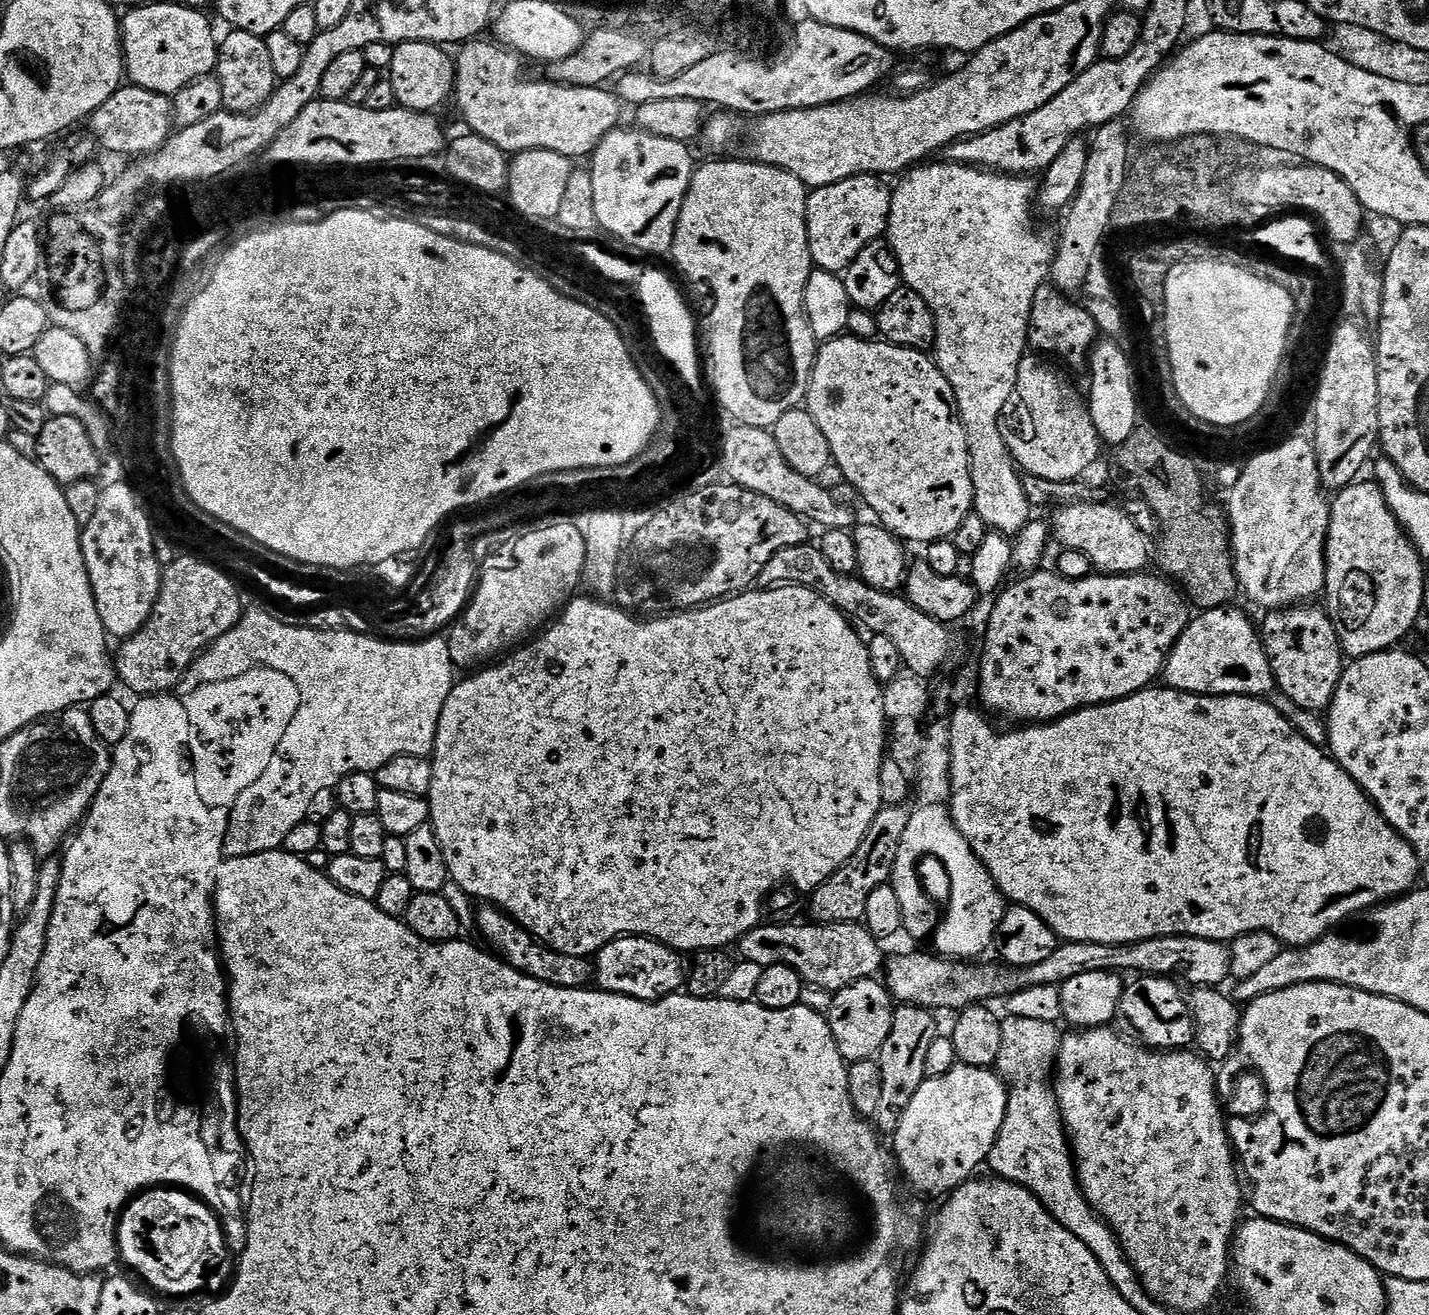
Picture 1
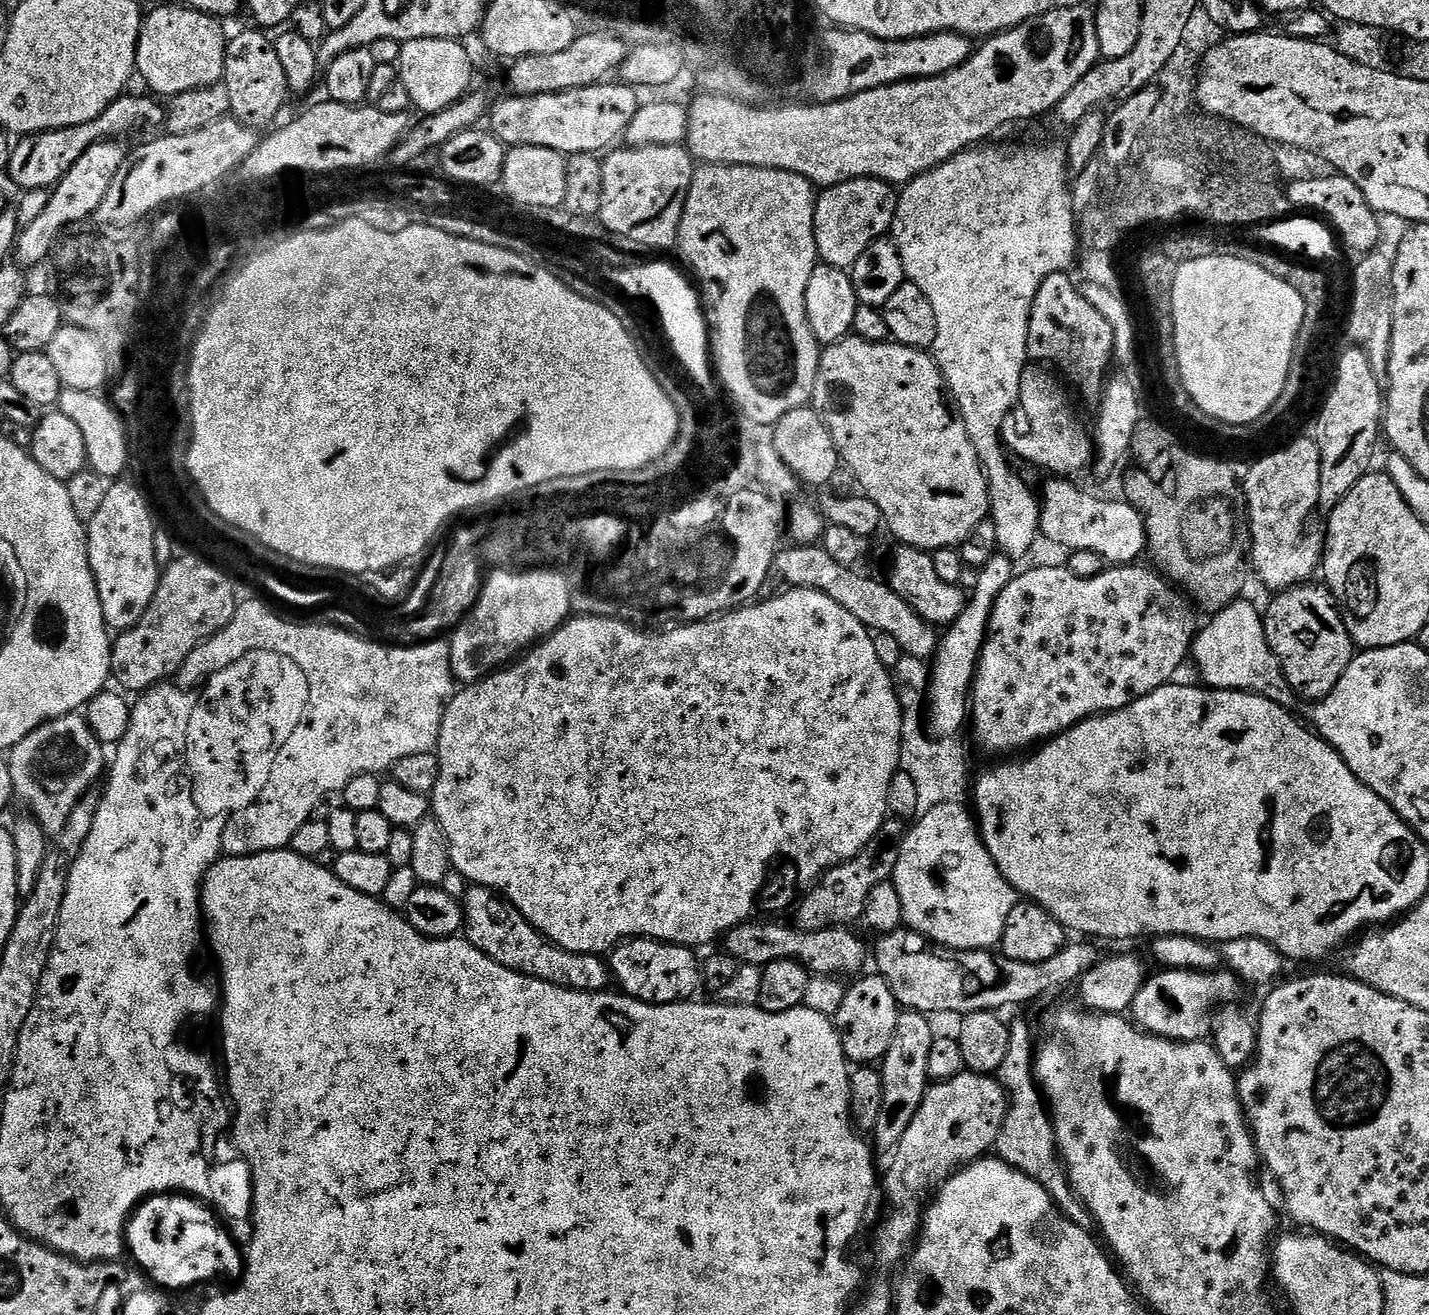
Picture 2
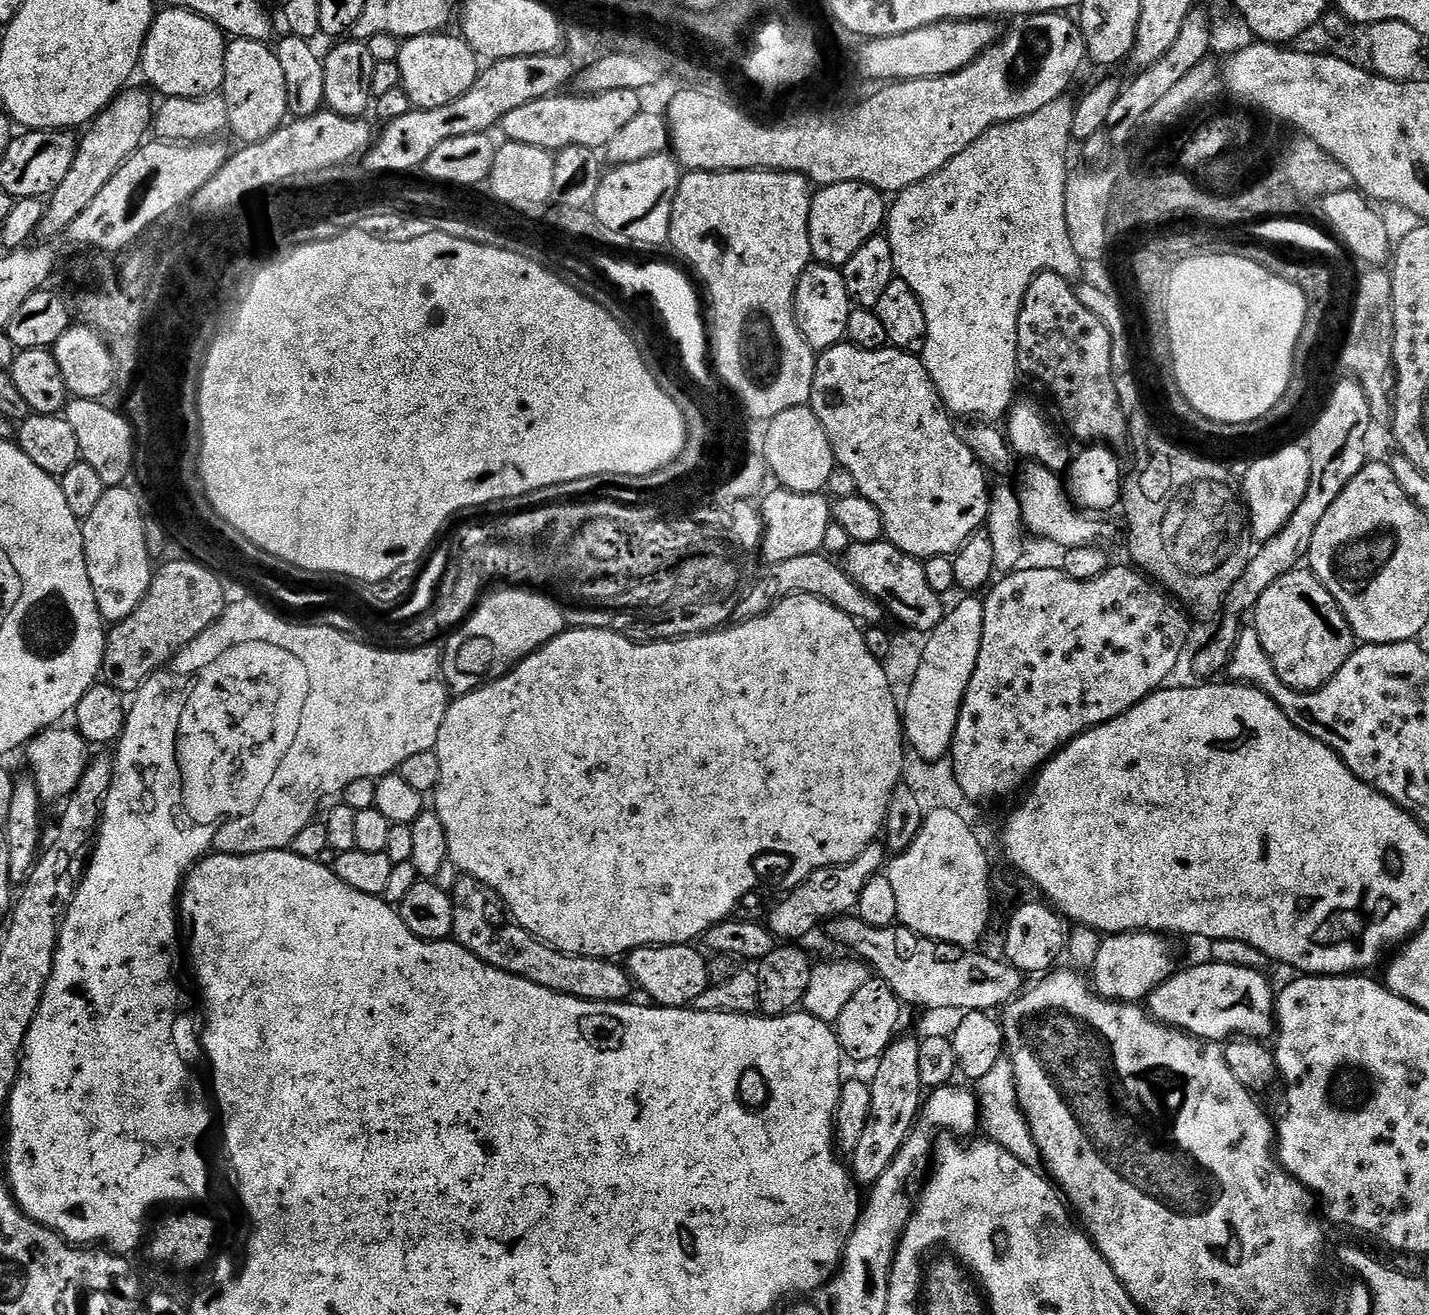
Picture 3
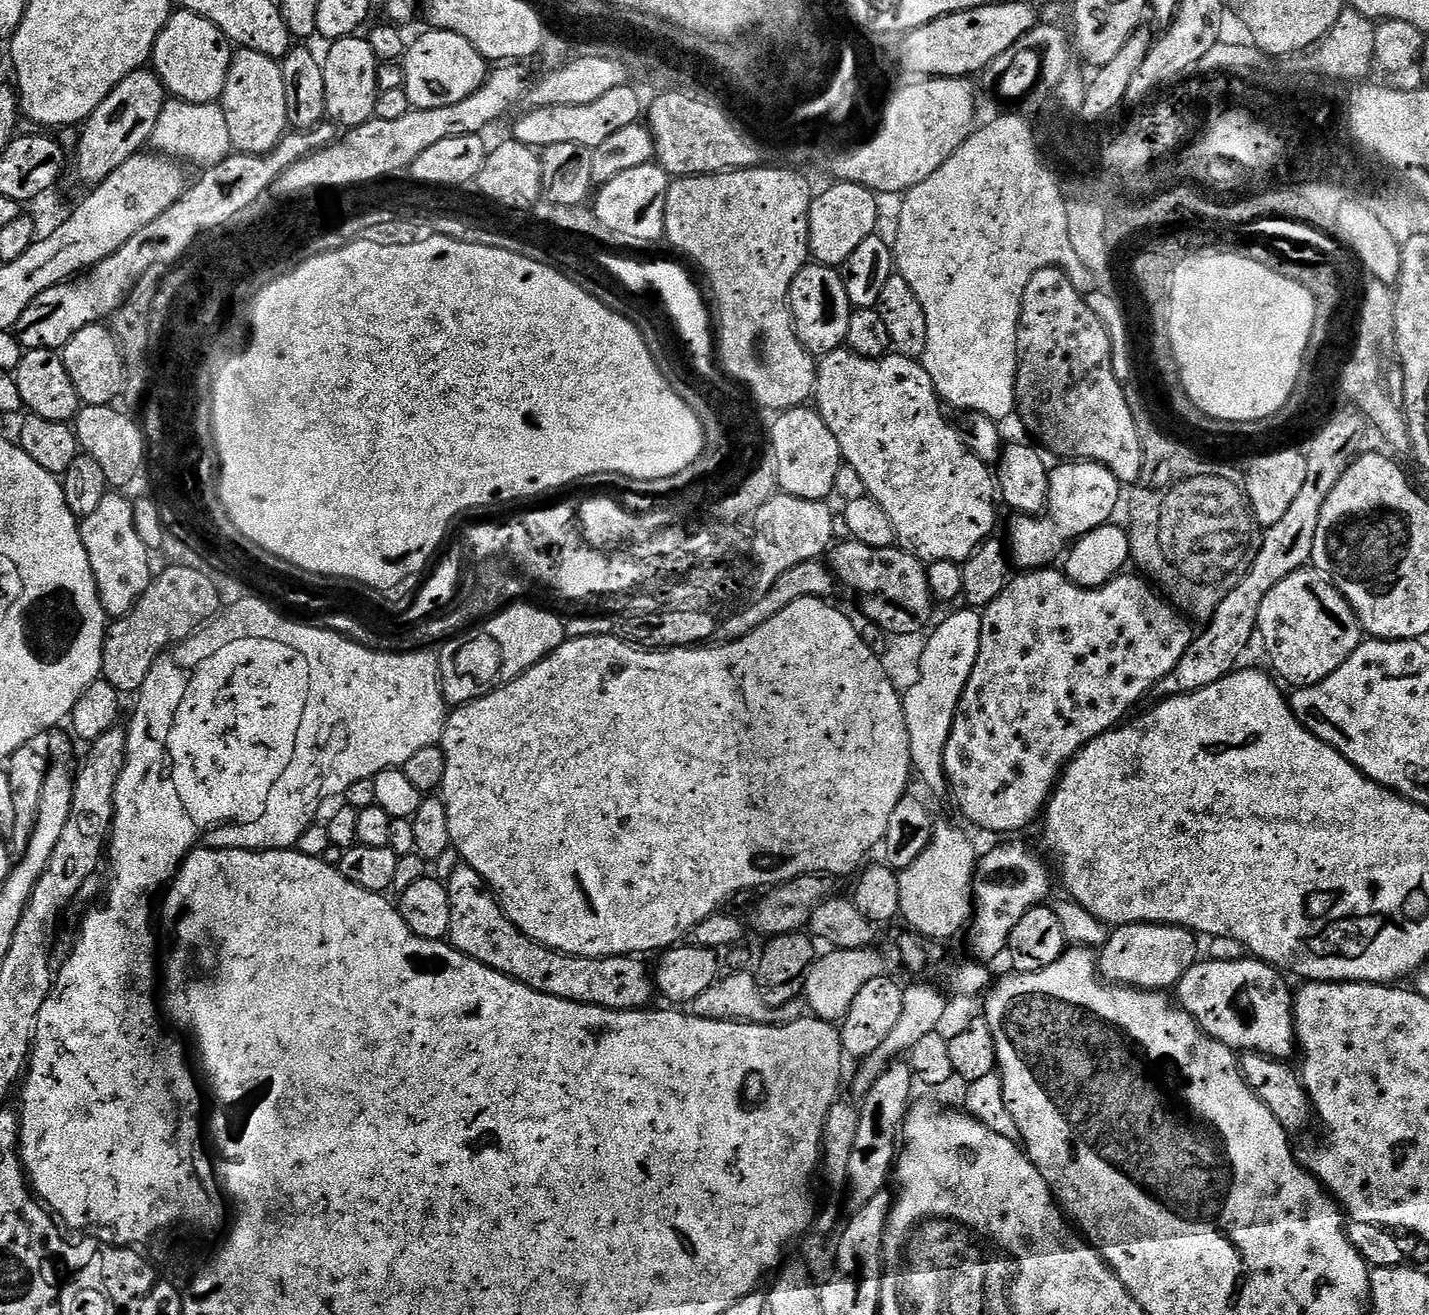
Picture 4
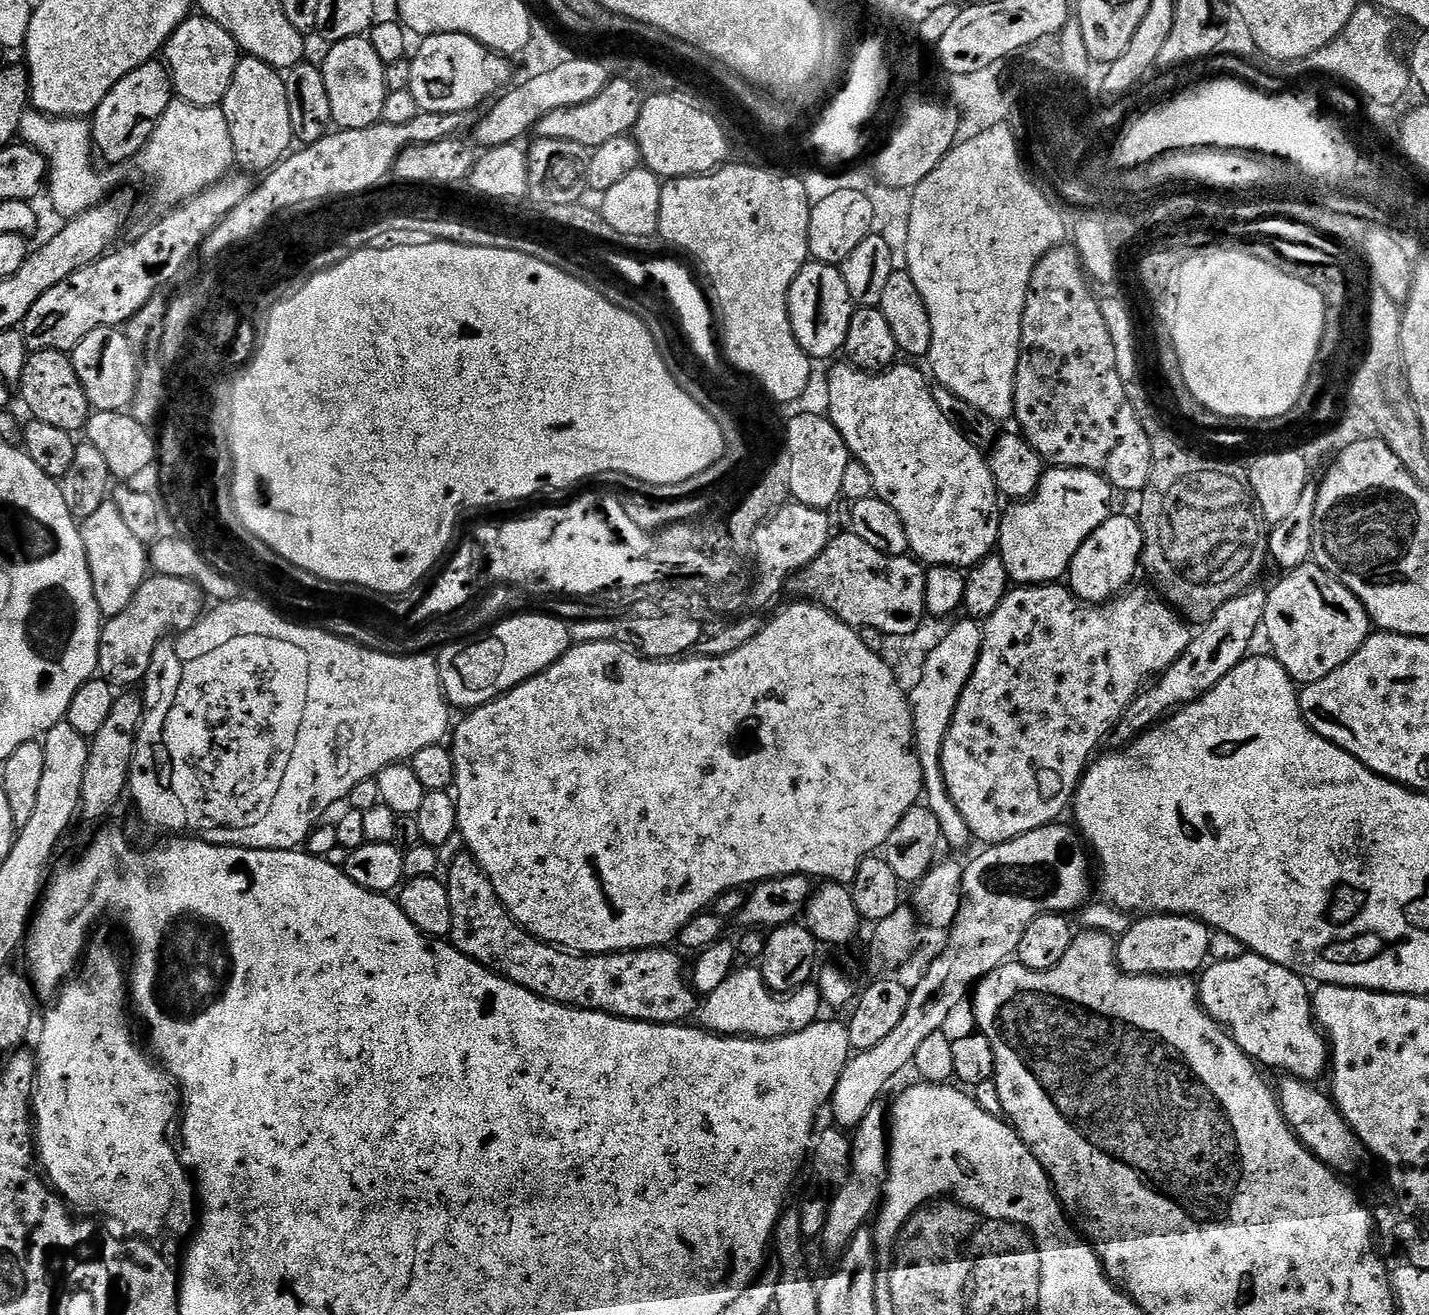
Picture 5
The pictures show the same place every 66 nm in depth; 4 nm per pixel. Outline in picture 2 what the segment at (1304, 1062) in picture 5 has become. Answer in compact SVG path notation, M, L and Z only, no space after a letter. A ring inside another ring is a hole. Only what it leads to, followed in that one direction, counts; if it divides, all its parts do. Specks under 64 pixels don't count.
M1160 970L1157 976L1149 975L1138 992L1134 994L1130 1007L1130 1016L1137 1028L1150 1036L1161 1036L1164 1040L1181 1042L1200 1042L1209 1035L1209 1017L1221 1006L1227 1005L1236 996L1238 981L1231 972L1217 970L1214 972L1186 972L1183 970Z

